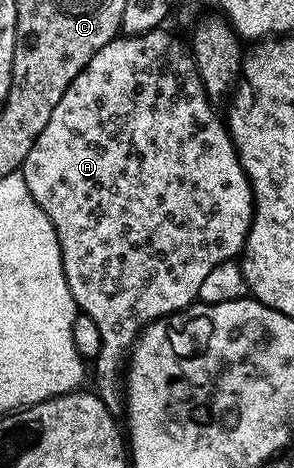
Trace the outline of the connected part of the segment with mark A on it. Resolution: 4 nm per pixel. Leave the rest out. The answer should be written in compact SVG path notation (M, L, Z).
M166 29L157 31L149 31L143 35L122 35L117 39L108 41L108 45L104 45L104 49L100 49L100 53L96 53L92 57L92 61L88 61L88 65L80 74L72 81L72 85L68 85L68 89L64 93L64 97L60 97L60 101L56 105L56 109L52 109L52 117L48 117L48 125L44 125L44 133L40 133L40 137L36 137L36 145L32 145L32 153L28 153L28 157L22 162L21 173L24 181L28 185L28 193L32 193L32 197L36 201L36 205L40 205L40 209L44 209L44 213L48 217L48 221L52 221L52 225L56 229L56 237L60 245L60 253L62 254L62 264L64 265L64 277L68 281L68 289L72 293L72 297L76 301L79 312L88 317L92 317L92 321L96 321L96 326L100 328L100 353L92 363L92 379L94 375L95 394L98 394L104 405L110 412L119 414L125 408L125 382L124 368L128 356L133 348L134 342L138 340L139 335L149 323L154 323L158 319L162 319L166 315L174 315L177 311L183 311L191 303L195 302L200 293L200 284L204 282L204 277L208 277L208 272L216 269L216 265L220 265L226 259L237 260L243 254L246 246L246 238L250 232L252 225L252 217L254 216L254 194L250 188L248 177L244 173L244 169L238 160L238 154L234 148L234 142L230 139L230 133L225 122L218 120L215 104L211 103L206 96L204 85L200 81L200 73L194 64L194 56L185 42L181 43L174 35L169 35Z

